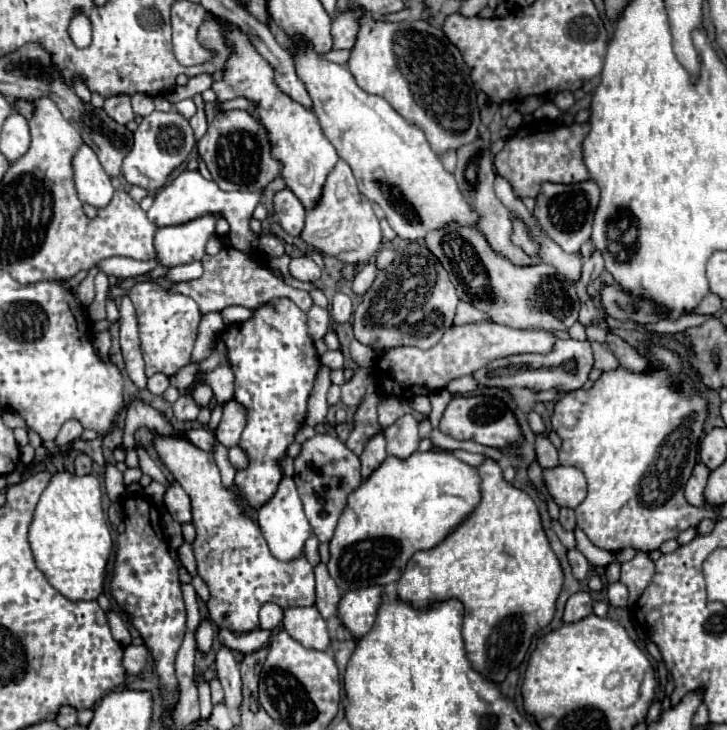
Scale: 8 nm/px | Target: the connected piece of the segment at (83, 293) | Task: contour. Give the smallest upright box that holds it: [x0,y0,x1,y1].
[75,265,97,307]

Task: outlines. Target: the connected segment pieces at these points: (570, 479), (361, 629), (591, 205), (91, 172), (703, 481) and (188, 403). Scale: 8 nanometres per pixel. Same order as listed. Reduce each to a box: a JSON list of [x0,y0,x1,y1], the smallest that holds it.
[[545,467,587,509],[337,585,383,639],[533,179,599,253],[73,145,113,209],[685,463,709,507],[173,393,197,421]]

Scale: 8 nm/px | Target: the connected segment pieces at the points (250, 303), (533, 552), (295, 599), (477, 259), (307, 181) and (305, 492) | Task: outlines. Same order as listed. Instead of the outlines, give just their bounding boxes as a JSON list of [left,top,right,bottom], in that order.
[[171,247,313,313],[397,457,563,683],[155,435,315,633],[425,223,581,331],[211,19,339,209],[295,433,361,541]]

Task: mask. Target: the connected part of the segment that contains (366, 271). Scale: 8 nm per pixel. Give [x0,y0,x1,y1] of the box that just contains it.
[353,261,379,295]

